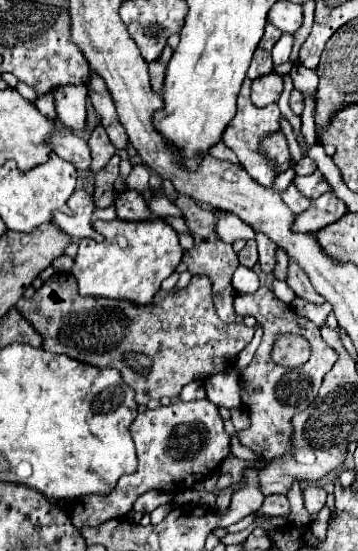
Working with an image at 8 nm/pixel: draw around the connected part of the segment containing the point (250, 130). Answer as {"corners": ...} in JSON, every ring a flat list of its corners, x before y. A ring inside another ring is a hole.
{"corners":[[245,79,241,93,237,97,237,115,233,117,233,121,227,125,225,133,223,133,223,143,237,155,239,163,247,169,247,173,263,187,273,189,273,183,277,179,277,171,273,161,267,157,265,147,263,147,263,139,279,133,279,107,277,105,269,105,269,107,255,107,253,101,249,99,249,89,251,89,251,81]]}

